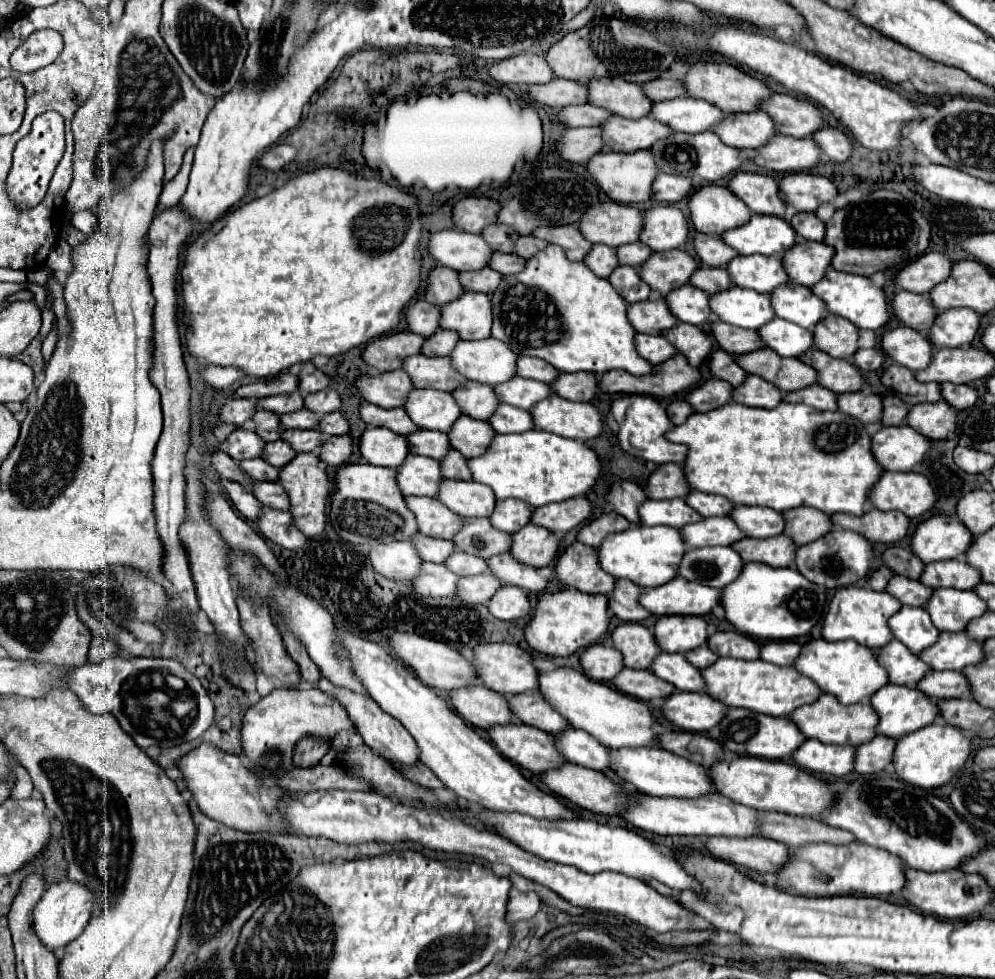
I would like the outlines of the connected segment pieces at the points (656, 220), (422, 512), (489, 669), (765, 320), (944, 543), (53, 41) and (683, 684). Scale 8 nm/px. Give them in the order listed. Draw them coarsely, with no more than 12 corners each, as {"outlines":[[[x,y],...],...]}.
{"outlines":[[[675,206],[645,212],[641,242],[667,252],[689,240]],[[405,496],[419,532],[451,540],[463,518],[437,498]],[[479,644],[477,674],[507,696],[539,692],[533,656],[513,644]],[[729,288],[711,296],[719,320],[757,330],[775,318],[767,294]],[[931,516],[911,538],[929,564],[967,554],[975,536],[951,516]],[[55,30],[33,32],[13,54],[11,68],[35,72],[63,48]],[[663,652],[651,672],[677,690],[705,692],[701,670]]]}

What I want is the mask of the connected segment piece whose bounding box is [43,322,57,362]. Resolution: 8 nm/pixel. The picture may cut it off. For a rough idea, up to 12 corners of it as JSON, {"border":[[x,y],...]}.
{"border":[[55,322],[49,336],[43,340],[43,360],[51,360],[57,332]]}

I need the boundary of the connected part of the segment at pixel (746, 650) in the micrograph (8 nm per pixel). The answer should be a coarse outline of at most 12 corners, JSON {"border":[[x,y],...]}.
{"border":[[715,632],[719,656],[757,660],[761,644],[741,632]]}

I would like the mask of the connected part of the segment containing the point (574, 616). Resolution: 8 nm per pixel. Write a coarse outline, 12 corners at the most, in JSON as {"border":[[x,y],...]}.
{"border":[[575,588],[543,594],[525,640],[571,656],[609,630],[609,600]]}

